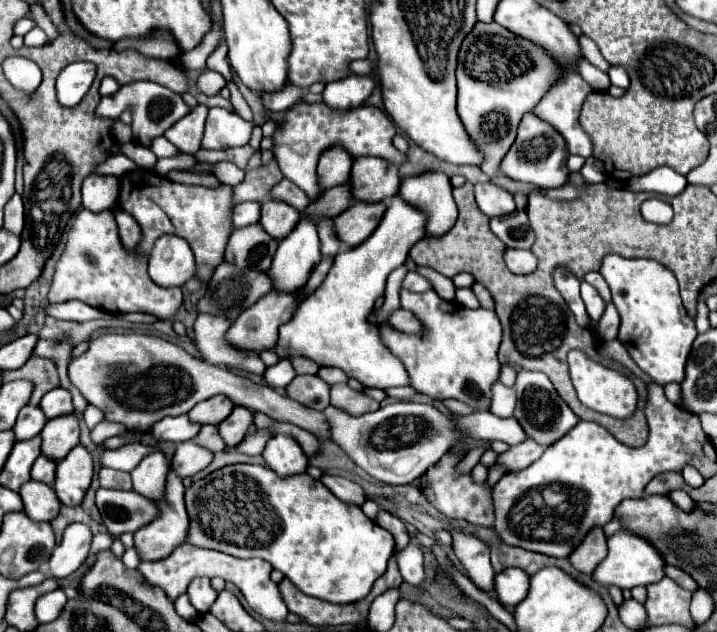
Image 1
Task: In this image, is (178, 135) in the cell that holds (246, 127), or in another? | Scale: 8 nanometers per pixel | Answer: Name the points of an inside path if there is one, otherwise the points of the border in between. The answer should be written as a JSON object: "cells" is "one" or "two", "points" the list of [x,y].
{"cells":"two","points":[[200,149],[205,128],[205,121],[207,120],[209,109]]}

